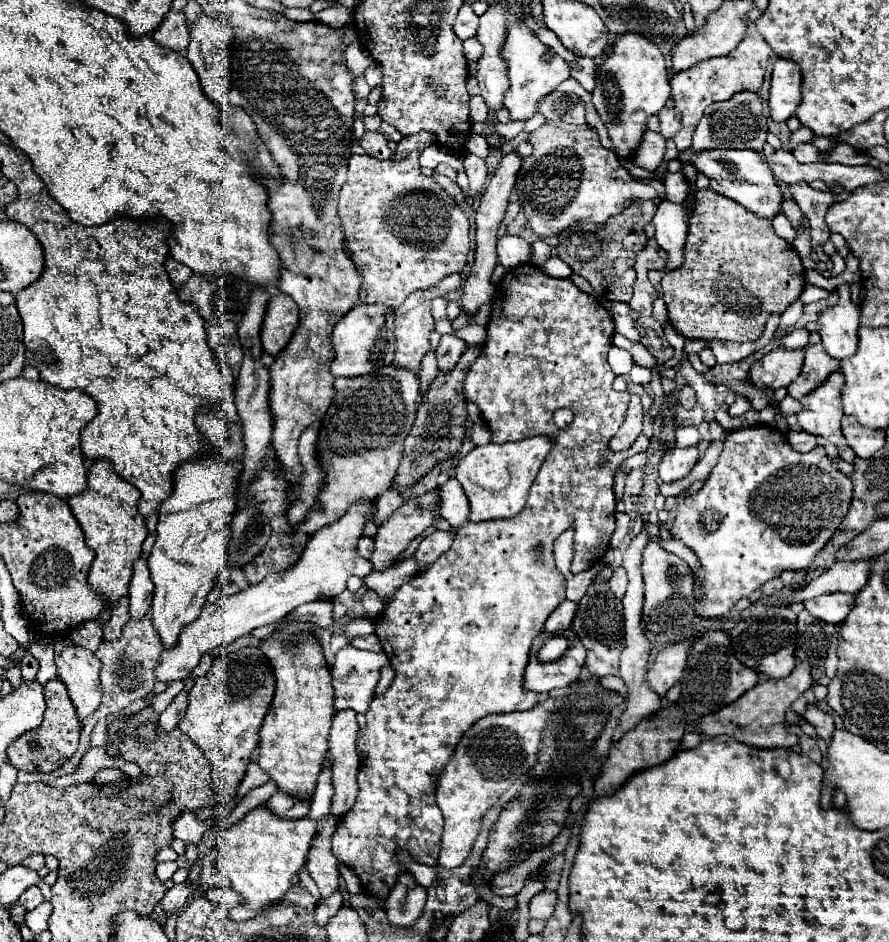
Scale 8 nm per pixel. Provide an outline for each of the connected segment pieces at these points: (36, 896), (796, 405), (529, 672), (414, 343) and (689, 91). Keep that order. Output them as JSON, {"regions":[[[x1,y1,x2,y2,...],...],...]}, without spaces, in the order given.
{"regions":[[[32,886,32,888,28,888,28,890,20,896,18,902,30,912,30,910,34,910,36,906,40,906,40,904,44,902,44,896,42,896,42,892,40,892,38,886]],[[786,396,786,398,780,402,778,412,780,412,782,418,786,418,786,416,790,416,790,414,796,414,796,412,800,412,800,402,794,400,794,398,790,398,790,396]],[[562,630,556,636,564,636,568,638,568,642,574,642,568,646,568,658,562,656,556,662,548,662,542,664,536,658,536,652,542,648,544,640,548,640,552,634,542,632,540,636,534,638,534,644,530,648,530,660,524,672,524,688,530,692,550,692,554,688,564,688,570,686,572,682,578,680,582,664,584,664,584,656,586,656,586,648,582,646,582,642,578,640,578,636,572,630]],[[452,274,446,280,442,280,442,284,436,284,434,288,428,288,426,292,414,292,414,294,410,294,404,300,404,304,394,312,396,352,394,352,392,366,406,368,406,370,414,372,416,376,420,376,420,362,426,356,426,352,430,350,430,332,434,330,434,320,430,316,430,300,432,298,438,298,438,296,446,296,446,294,454,292,456,288,460,288,460,286,462,286,460,274]],[[754,6,750,10,750,24,748,24,748,32,744,36,744,40,728,54,728,56,722,56,722,58,714,58,714,60,706,60,702,64,696,64,692,66,690,70,684,70,684,72,678,72,672,80,670,80,670,86,672,86,672,100,674,100,674,106,676,110,680,112,682,116,682,128,680,132,674,136,674,142,678,146,678,150,684,150,684,148,690,148,692,144,692,134,698,126,698,120,702,118,704,110,714,104,714,102,724,102,724,100,730,100,730,96,738,94,738,92,758,92,762,82,764,82,764,68,768,64,768,58,772,54,770,46,766,44,766,40,762,38,762,34,756,30,756,18,760,16,762,12]]]}

